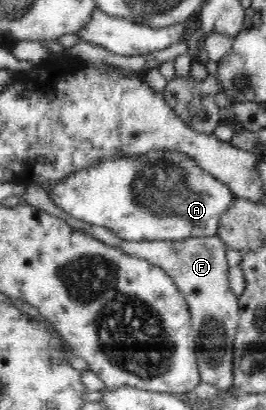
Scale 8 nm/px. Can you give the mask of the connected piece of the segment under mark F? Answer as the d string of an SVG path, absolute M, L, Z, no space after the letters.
M41 185L27 186L21 195L21 203L31 205L63 219L70 227L81 230L82 233L112 247L121 249L126 255L145 259L156 267L161 267L173 280L178 291L182 292L191 313L191 326L197 347L197 363L202 382L213 385L218 390L232 388L233 373L233 343L240 322L240 304L238 296L230 290L228 281L228 262L226 261L227 245L218 235L212 237L190 237L182 241L124 241L113 231L102 226L95 226L72 217L60 209Z

